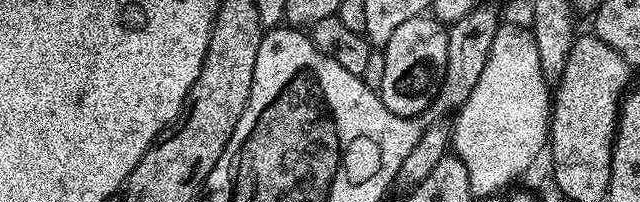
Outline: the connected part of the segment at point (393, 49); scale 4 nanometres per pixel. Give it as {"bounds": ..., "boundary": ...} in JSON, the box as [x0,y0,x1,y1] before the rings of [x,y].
{"bounds":[378,16,448,118],"boundary":[[[432,16],[409,18],[392,34],[387,35],[382,51],[384,71],[378,87],[380,99],[392,114],[403,118],[413,118],[427,111],[436,95],[440,93],[440,83],[446,72],[446,44],[448,31],[443,22]]]}

